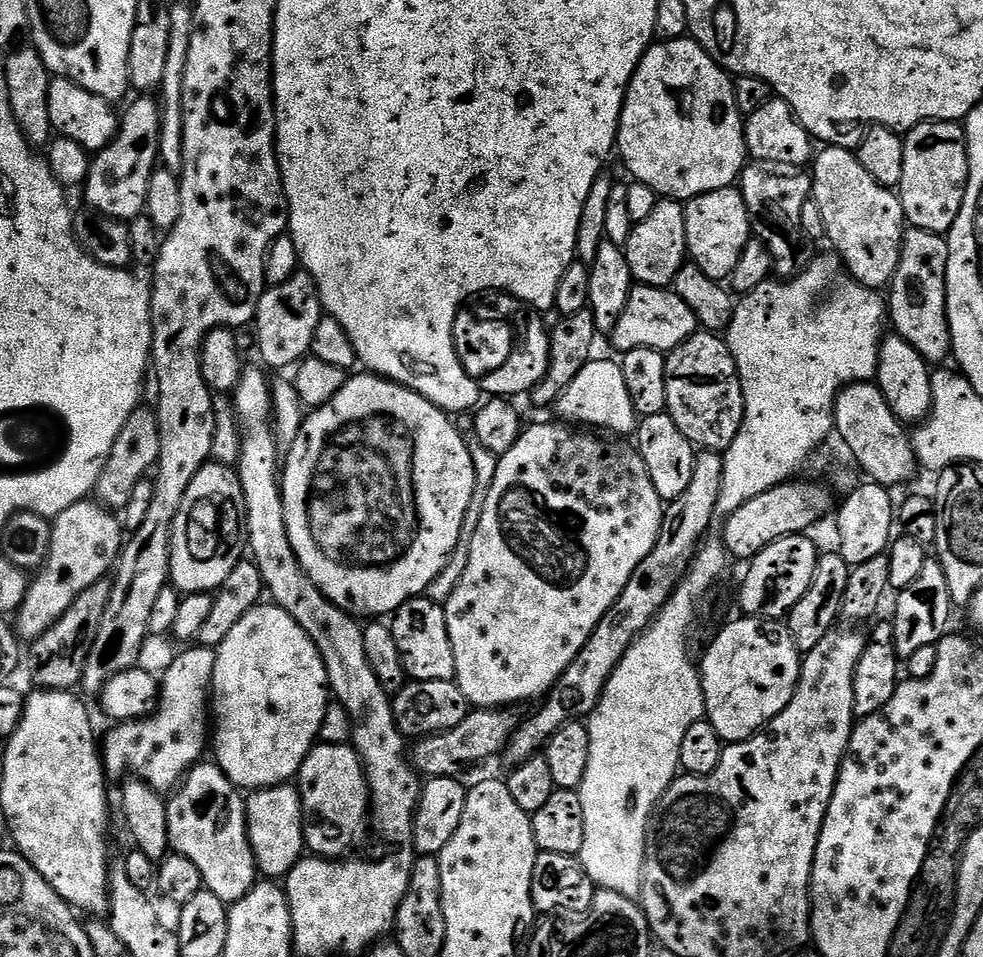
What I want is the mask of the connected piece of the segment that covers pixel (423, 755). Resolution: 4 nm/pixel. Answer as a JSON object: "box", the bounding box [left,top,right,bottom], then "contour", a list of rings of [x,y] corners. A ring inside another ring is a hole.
{"box":[410,709,518,777],"contour":[[[475,709],[448,731],[437,732],[432,736],[417,739],[410,750],[410,763],[413,769],[425,777],[461,775],[460,772],[503,751],[509,737],[516,729],[518,720],[509,709]]]}

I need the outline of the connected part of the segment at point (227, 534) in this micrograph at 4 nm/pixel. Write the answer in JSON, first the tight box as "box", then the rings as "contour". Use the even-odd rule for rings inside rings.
{"box":[168,462,246,594],"contour":[[[209,462],[202,466],[202,470],[198,470],[198,474],[194,474],[194,482],[190,482],[190,486],[186,486],[186,494],[182,498],[182,506],[178,510],[178,514],[172,523],[172,545],[170,546],[170,566],[168,574],[170,577],[171,587],[175,588],[181,594],[191,594],[193,592],[215,593],[224,585],[226,578],[230,578],[230,570],[234,570],[236,564],[241,563],[243,553],[246,548],[246,525],[244,523],[244,495],[240,489],[240,477],[235,467],[227,464],[219,464]]]}

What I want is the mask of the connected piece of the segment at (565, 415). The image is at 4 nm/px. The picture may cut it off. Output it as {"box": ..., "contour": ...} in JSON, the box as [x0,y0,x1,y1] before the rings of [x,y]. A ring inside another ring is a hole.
{"box":[554,358,638,434],"contour":[[[593,358],[588,361],[586,366],[582,366],[582,370],[578,373],[578,378],[574,378],[574,382],[570,382],[570,386],[566,386],[562,398],[554,406],[554,412],[561,416],[557,416],[561,421],[567,422],[569,425],[587,426],[592,430],[600,430],[596,428],[609,428],[612,431],[609,433],[612,434],[628,431],[628,433],[631,433],[638,424],[636,411],[630,402],[630,390],[626,390],[626,378],[622,374],[620,364],[617,361],[599,360],[599,358]]]}

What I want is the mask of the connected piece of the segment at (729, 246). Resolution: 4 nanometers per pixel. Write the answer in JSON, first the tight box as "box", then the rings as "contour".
{"box":[686,186,753,281],"contour":[[[733,186],[714,190],[710,194],[695,196],[687,201],[686,242],[691,263],[706,274],[711,280],[727,281],[731,277],[734,266],[738,266],[738,258],[742,258],[742,250],[749,240],[753,239],[752,217],[746,210],[746,202],[742,198],[739,187]]]}

